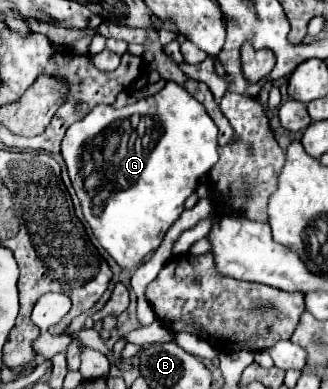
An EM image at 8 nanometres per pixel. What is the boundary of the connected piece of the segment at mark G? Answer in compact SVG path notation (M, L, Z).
M168 81L156 95L140 99L124 109L98 105L82 121L70 125L62 141L62 157L72 187L82 203L84 217L98 243L120 267L136 267L144 255L156 251L166 231L184 211L184 201L196 191L198 181L218 161L218 127L184 87Z

